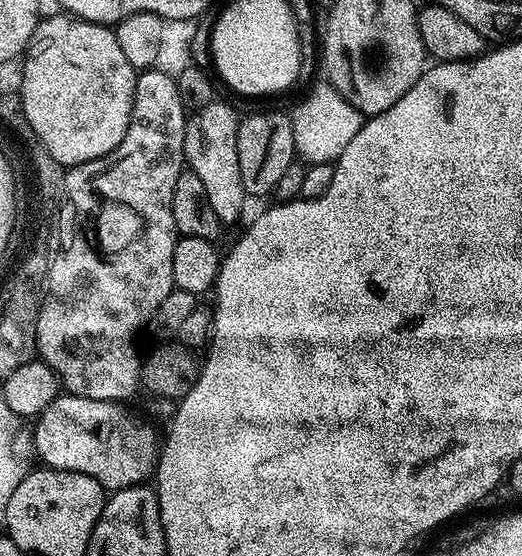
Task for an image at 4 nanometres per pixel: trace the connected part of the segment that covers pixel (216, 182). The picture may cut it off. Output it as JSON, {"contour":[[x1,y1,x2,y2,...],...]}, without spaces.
{"contour":[[214,99,206,107,195,110,188,118,186,127,186,139,184,140,184,160,187,168,202,183,206,191,206,199,210,199,210,207,214,215,218,215,221,226,232,225,244,213,244,201,246,194,242,187,242,171,238,171,238,127,240,117,226,102]]}

